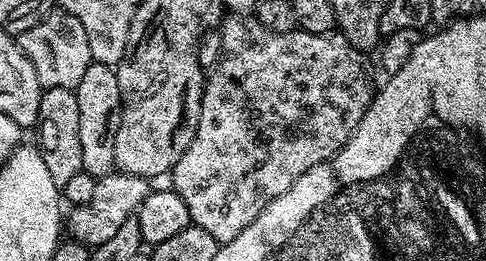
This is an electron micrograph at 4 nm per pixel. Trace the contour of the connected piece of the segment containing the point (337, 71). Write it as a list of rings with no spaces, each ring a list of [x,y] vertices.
[[[228,17],[221,22],[218,28],[220,60],[217,61],[213,71],[207,72],[196,132],[186,153],[182,153],[182,157],[173,165],[170,172],[171,190],[175,191],[177,197],[182,201],[182,205],[188,210],[189,220],[195,226],[204,229],[206,233],[210,233],[210,237],[218,245],[234,241],[234,237],[238,237],[238,233],[242,233],[242,229],[246,229],[246,225],[253,223],[258,217],[258,213],[262,213],[262,209],[266,209],[266,205],[270,205],[270,201],[282,197],[282,193],[286,193],[286,189],[290,189],[290,185],[294,185],[294,181],[298,181],[298,177],[302,177],[302,173],[314,169],[314,165],[324,163],[337,155],[342,149],[342,145],[346,145],[348,138],[355,133],[356,126],[362,121],[366,109],[372,103],[374,94],[372,75],[368,72],[367,61],[364,60],[367,59],[365,52],[350,45],[350,41],[346,41],[344,35],[339,33],[306,33],[299,29],[274,35],[265,33],[253,26],[251,22],[249,23],[240,17]]]

